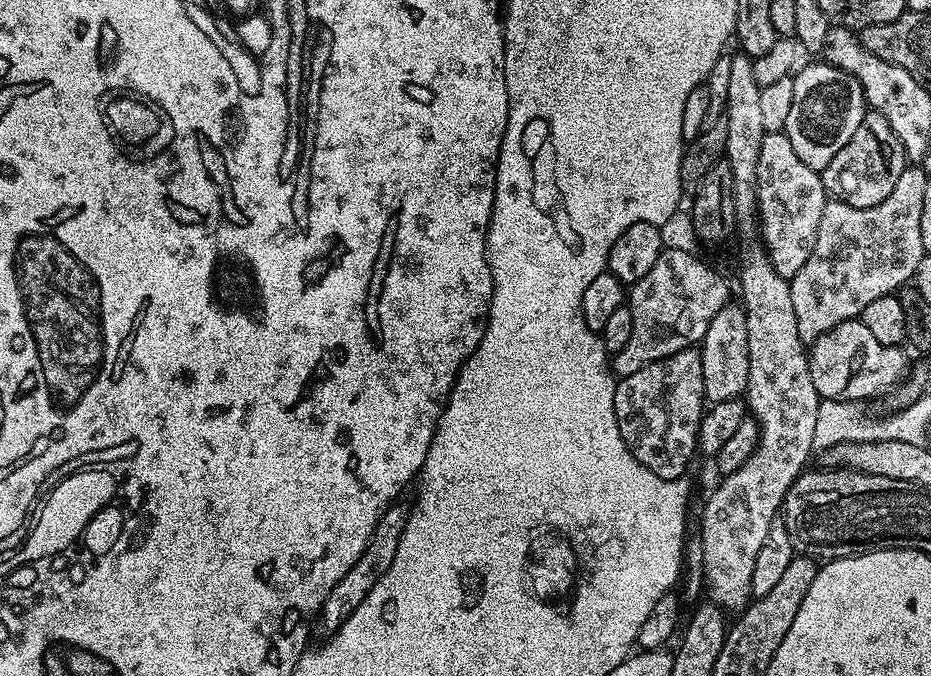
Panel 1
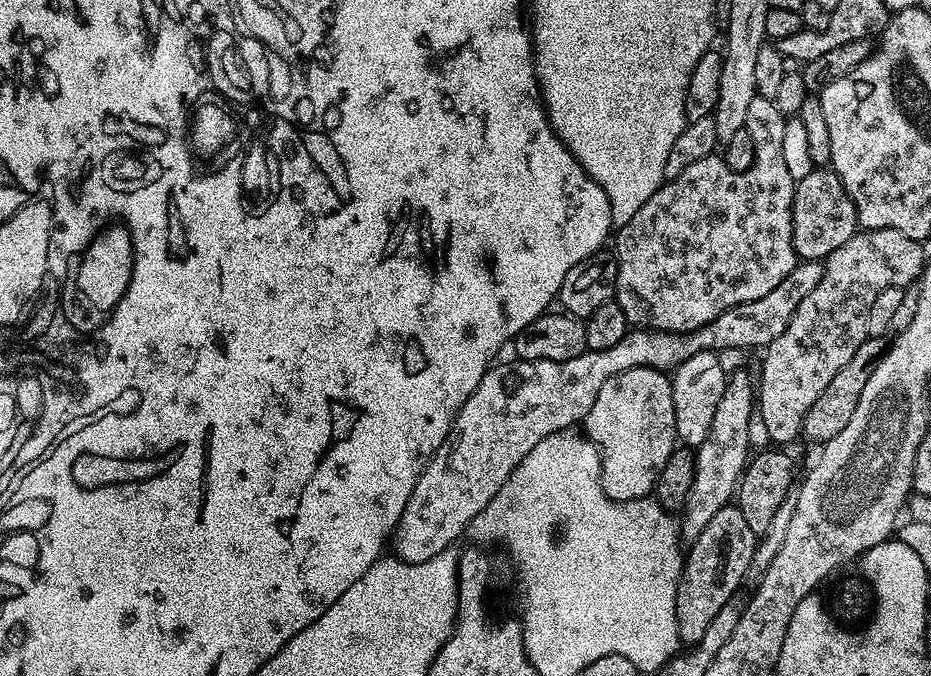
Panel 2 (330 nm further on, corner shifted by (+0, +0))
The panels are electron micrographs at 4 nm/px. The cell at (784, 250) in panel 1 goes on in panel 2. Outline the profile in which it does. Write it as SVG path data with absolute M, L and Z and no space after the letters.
M757 96L754 102L750 102L750 114L746 125L750 138L754 138L754 162L750 170L739 173L740 184L720 184L720 172L722 173L722 160L719 155L711 154L686 166L673 180L665 179L660 189L650 197L646 204L638 210L630 222L622 224L616 232L616 295L617 304L626 314L629 325L642 330L653 332L693 332L718 318L727 308L733 308L746 302L754 302L754 298L762 298L762 294L770 294L790 270L794 270L798 263L798 257L792 241L792 199L796 193L796 185L790 178L790 170L786 170L786 162L782 159L782 137L786 131L784 125L785 116L778 110L775 100L767 100L764 96Z

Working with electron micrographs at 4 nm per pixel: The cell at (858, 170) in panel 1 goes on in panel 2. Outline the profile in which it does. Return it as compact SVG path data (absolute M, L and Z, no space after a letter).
M816 166L806 178L795 181L796 193L792 199L792 241L794 250L800 260L827 260L828 255L838 246L850 242L850 238L855 236L858 231L858 221L856 218L856 207L849 198L847 190L842 186L838 174L833 172L831 167Z

